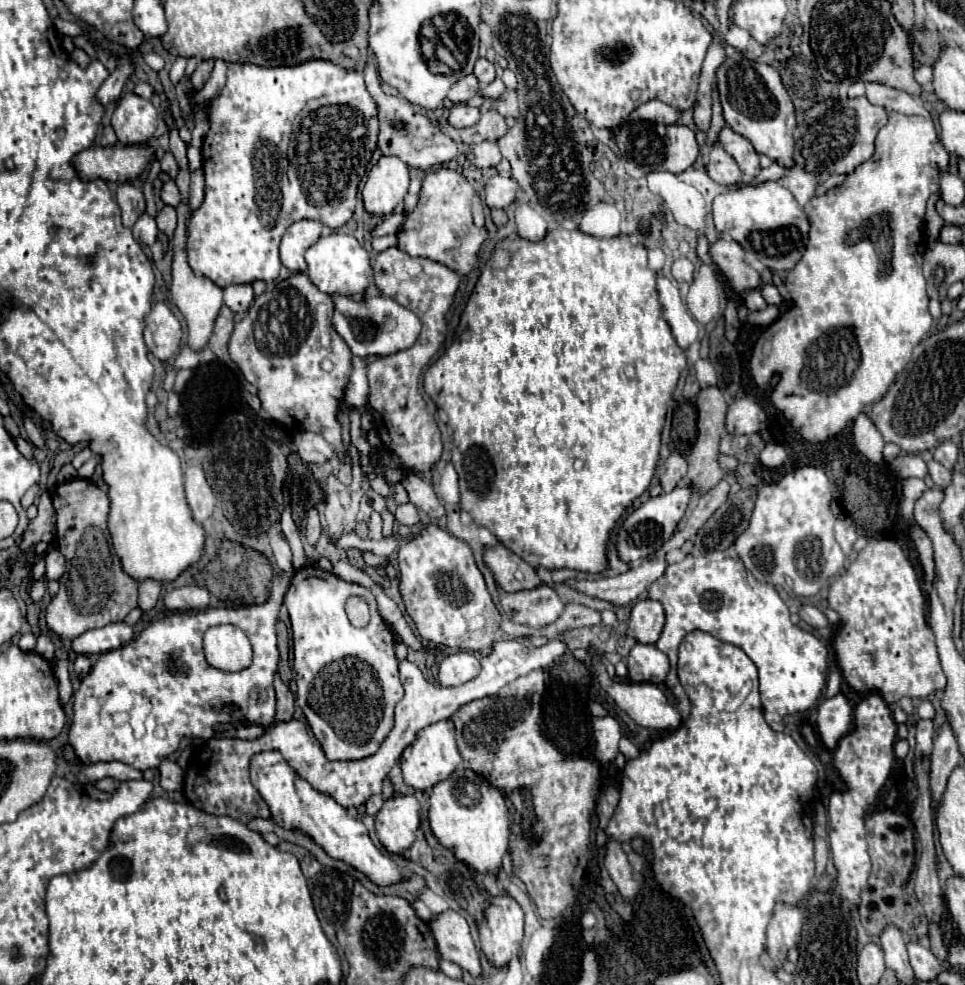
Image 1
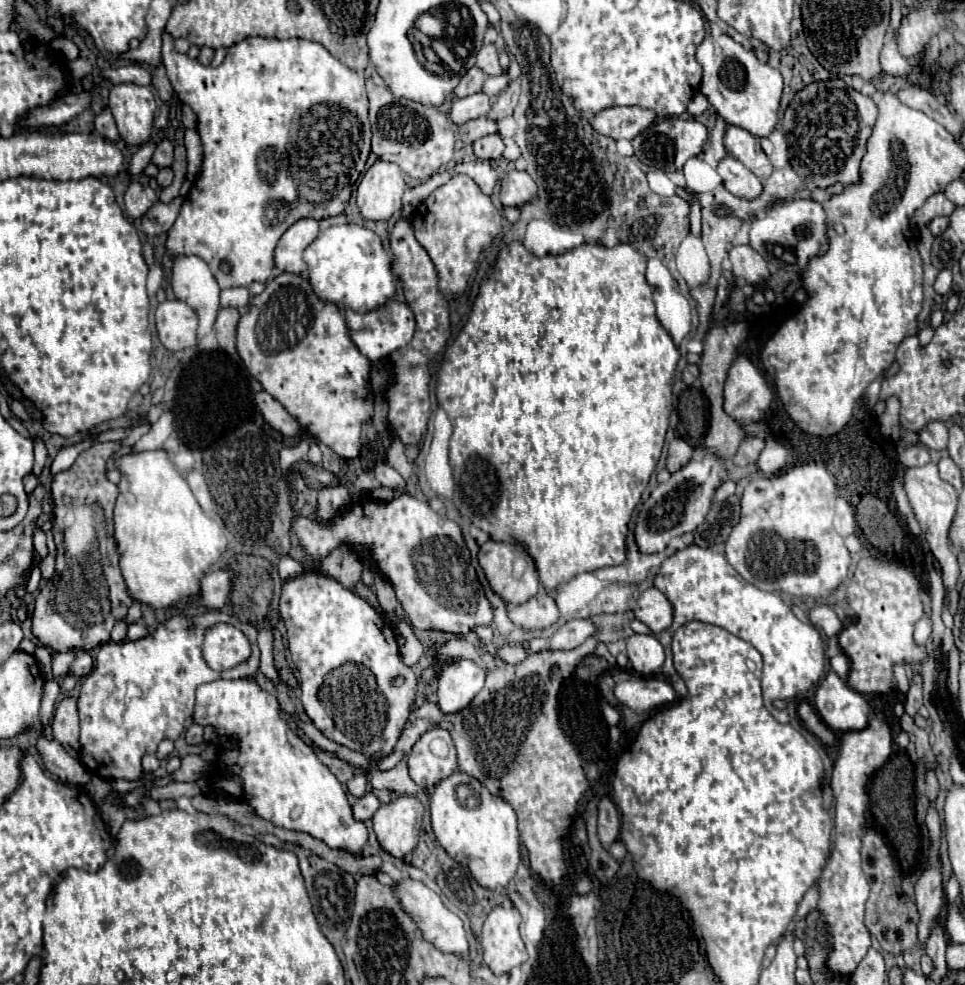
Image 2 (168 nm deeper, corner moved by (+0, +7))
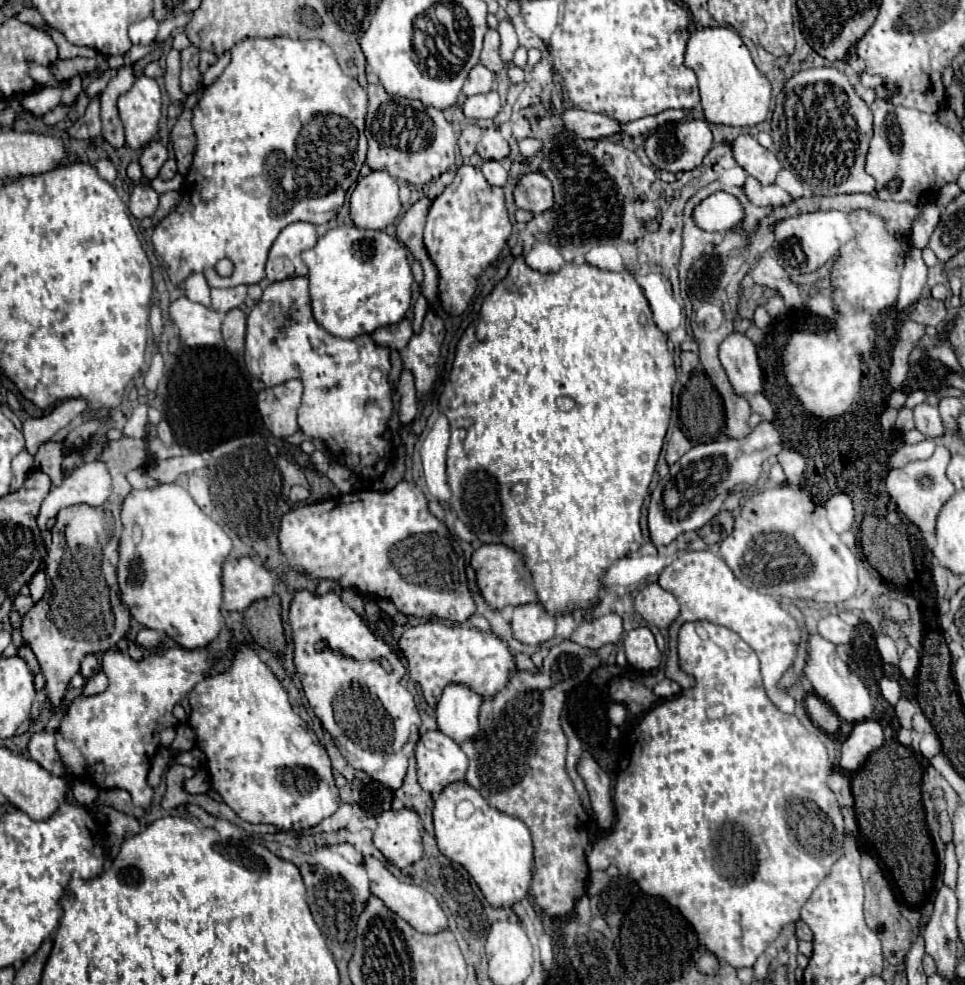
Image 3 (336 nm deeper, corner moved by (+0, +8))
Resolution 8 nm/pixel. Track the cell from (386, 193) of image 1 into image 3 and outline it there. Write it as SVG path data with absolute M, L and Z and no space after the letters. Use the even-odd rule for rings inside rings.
M387 172L361 178L351 194L351 220L357 228L383 230L399 216L399 188Z

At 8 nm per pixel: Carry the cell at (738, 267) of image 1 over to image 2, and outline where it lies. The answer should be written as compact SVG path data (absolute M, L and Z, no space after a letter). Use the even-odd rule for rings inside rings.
M735 245L729 249L731 271L737 279L745 279L751 285L759 285L769 279L769 269L763 257L755 253L749 245Z

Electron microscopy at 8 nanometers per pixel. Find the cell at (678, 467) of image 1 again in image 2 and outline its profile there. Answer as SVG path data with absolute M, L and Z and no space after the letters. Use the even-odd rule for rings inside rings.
M673 439L669 445L669 455L667 455L667 471L669 473L679 471L683 465L691 461L691 453L693 449L683 439Z

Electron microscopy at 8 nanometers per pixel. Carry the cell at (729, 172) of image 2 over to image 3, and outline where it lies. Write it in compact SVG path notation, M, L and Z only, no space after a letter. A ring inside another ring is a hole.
M753 176L747 178L745 186L743 186L747 198L757 204L757 206L787 206L793 198L789 192L785 192L783 188L771 184L771 186L763 186L759 180L755 180Z

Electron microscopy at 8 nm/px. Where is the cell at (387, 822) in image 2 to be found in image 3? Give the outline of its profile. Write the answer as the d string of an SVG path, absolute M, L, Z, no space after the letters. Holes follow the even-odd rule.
M413 810L383 812L377 816L373 842L381 854L399 870L411 866L423 856L419 816Z

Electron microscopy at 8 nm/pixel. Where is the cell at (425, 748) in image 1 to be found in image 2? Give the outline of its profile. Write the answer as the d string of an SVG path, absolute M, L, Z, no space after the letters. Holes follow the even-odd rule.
M441 727L425 731L407 755L407 763L411 779L425 789L433 789L449 777L457 769L457 753L449 731Z

